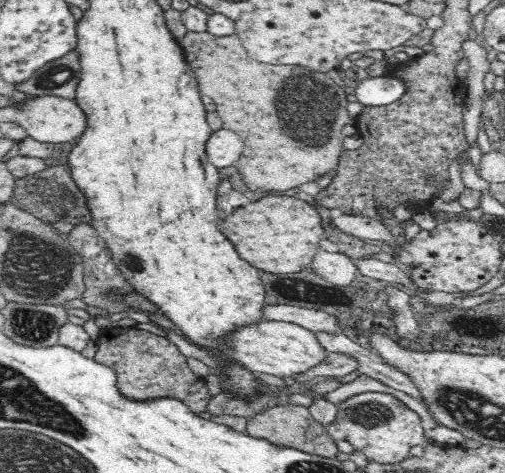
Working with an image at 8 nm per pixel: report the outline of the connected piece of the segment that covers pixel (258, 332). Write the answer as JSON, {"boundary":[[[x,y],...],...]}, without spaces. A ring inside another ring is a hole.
{"boundary":[[[266,320],[262,323],[241,325],[231,336],[226,336],[224,353],[235,362],[247,366],[249,370],[269,373],[277,377],[293,377],[313,369],[315,365],[323,364],[328,357],[328,351],[322,347],[311,330],[295,323]]]}

